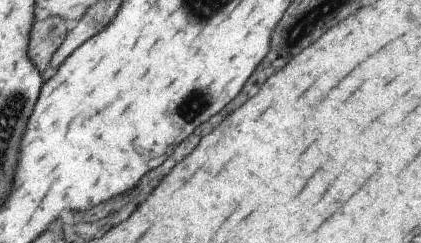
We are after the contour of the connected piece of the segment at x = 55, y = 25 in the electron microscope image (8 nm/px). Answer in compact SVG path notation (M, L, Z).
M58 16L38 20L32 24L28 42L28 58L38 72L43 73L48 68L54 52L64 42L70 26Z

